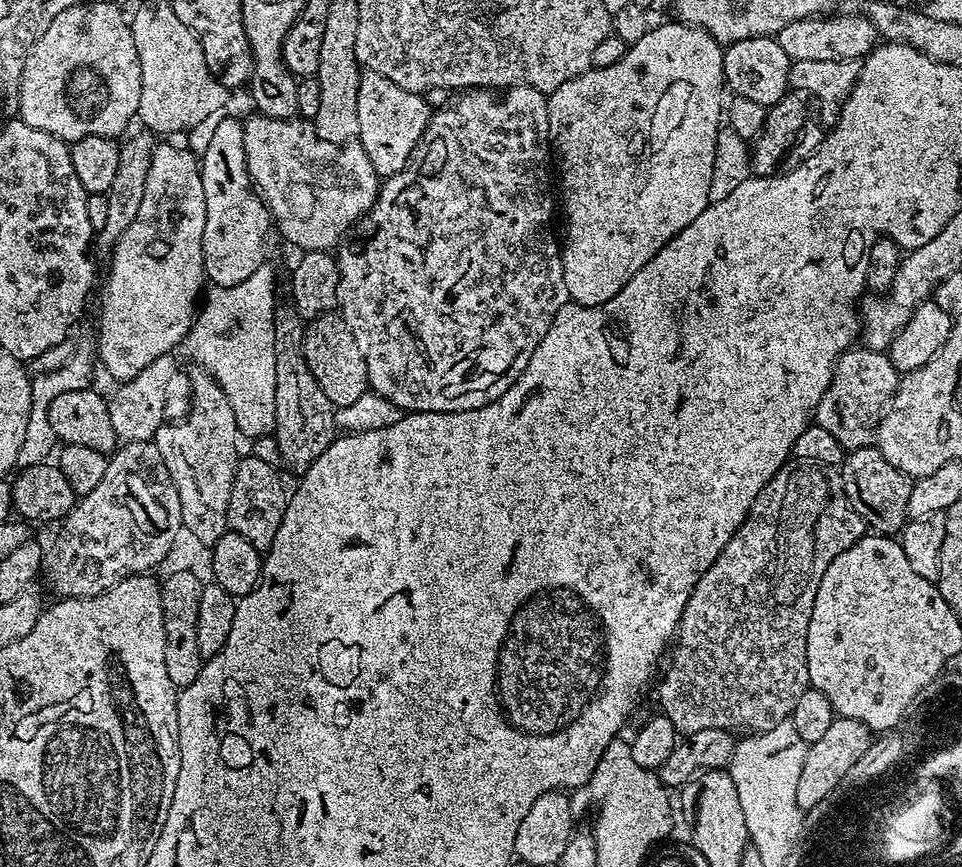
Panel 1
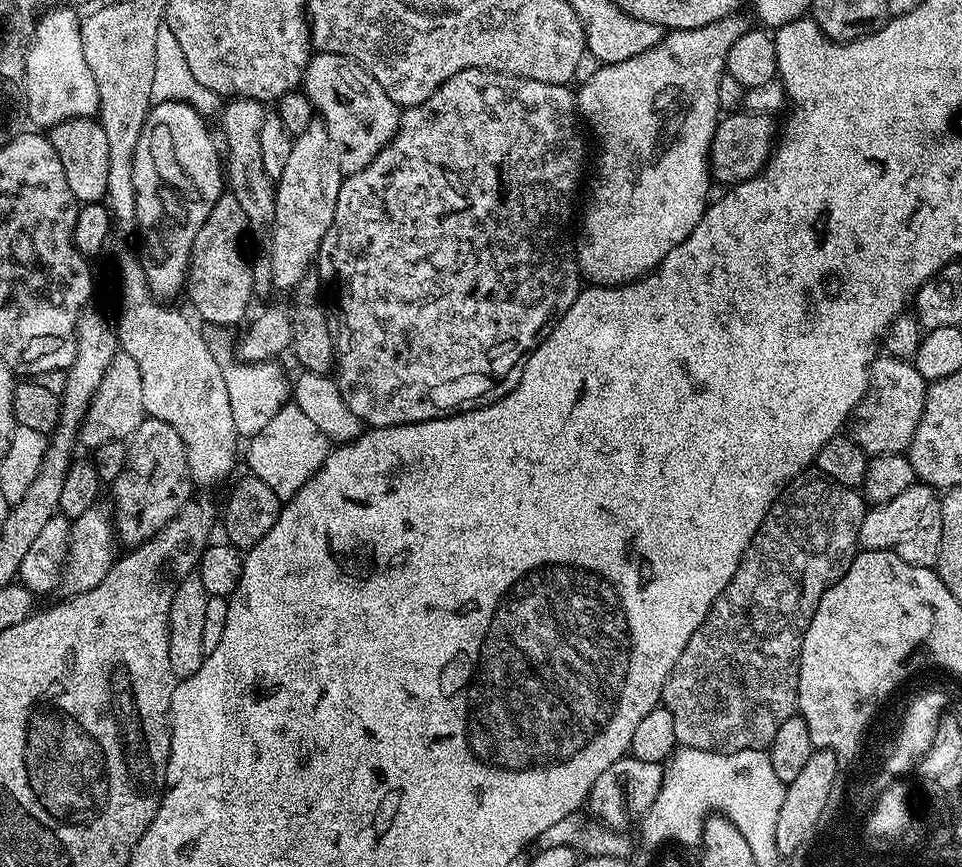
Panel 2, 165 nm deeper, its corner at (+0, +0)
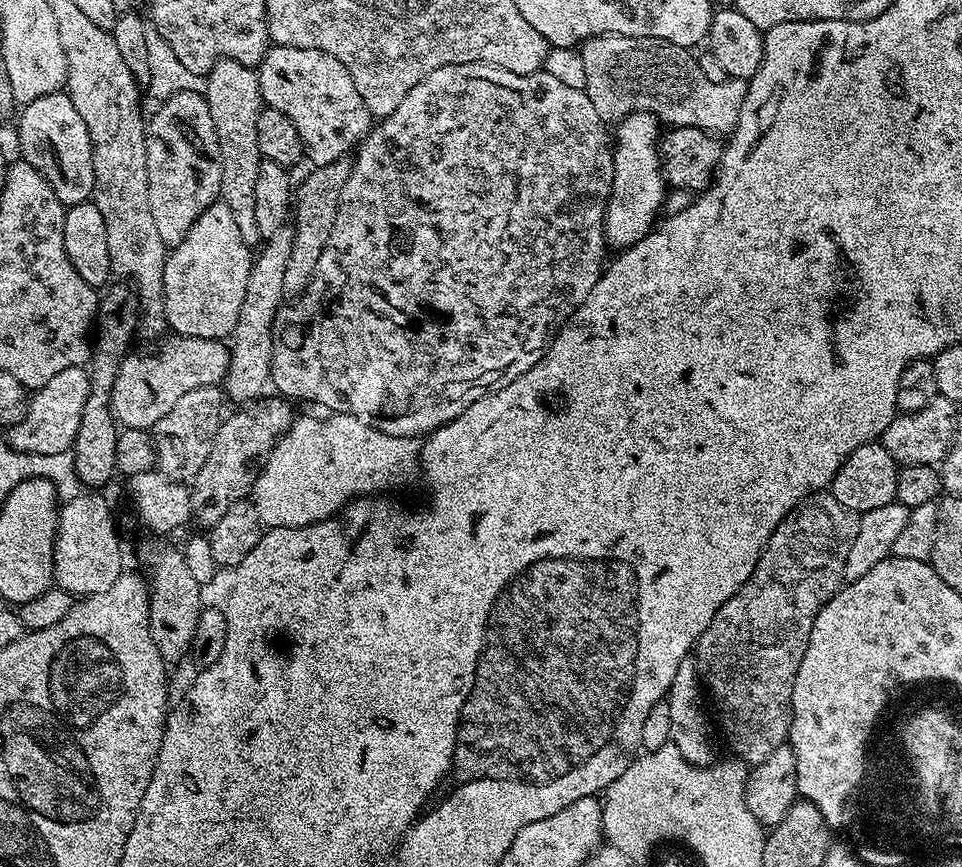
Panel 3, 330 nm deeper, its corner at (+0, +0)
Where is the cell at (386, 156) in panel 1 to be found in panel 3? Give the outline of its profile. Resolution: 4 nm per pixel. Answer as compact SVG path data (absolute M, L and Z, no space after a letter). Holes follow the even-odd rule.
M293 44L269 47L258 66L256 77L261 101L267 107L282 110L282 114L286 114L286 118L294 122L294 130L298 130L298 138L304 147L304 156L312 159L313 165L333 164L335 160L345 159L373 127L374 118L366 110L366 102L362 102L362 96L355 89L354 82L350 78L350 70L346 70L346 66L338 62L338 58L322 50L295 48Z

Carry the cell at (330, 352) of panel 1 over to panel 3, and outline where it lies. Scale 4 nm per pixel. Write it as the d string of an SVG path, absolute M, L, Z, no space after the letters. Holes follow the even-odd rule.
M348 158L335 160L333 164L321 164L313 167L311 170L313 172L301 184L299 181L298 187L294 192L294 220L296 216L296 224L294 223L292 228L292 245L290 246L290 258L286 261L286 274L282 277L284 295L288 298L301 296L306 290L308 283L312 280L316 263L318 258L322 258L322 250L330 238L330 230L334 226L334 218L338 214L340 191L342 186L346 186L346 178L350 178L352 173L352 160Z

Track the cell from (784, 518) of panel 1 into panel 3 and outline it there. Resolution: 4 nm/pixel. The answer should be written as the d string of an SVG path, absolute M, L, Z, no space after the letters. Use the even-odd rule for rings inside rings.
M828 490L813 492L811 496L800 501L790 514L786 514L786 518L774 530L774 534L770 534L768 544L762 550L750 578L718 609L694 645L694 661L699 672L699 681L706 689L707 695L712 695L712 704L716 707L717 718L720 719L720 732L724 735L725 742L732 747L731 755L739 758L745 765L755 766L766 762L766 758L770 758L774 750L785 747L792 721L794 678L798 674L798 666L802 666L802 658L806 654L806 646L810 642L810 630L814 626L814 618L818 618L818 610L822 610L822 606L826 606L826 602L842 587L846 553L850 551L850 542L854 542L854 534L858 534L860 517L861 513L846 510L846 506L842 506L842 502L838 502L838 498L834 498Z

